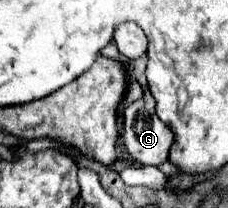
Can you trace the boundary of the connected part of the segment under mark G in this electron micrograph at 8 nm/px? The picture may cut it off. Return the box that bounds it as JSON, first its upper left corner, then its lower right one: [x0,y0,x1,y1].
[125,91,173,165]

